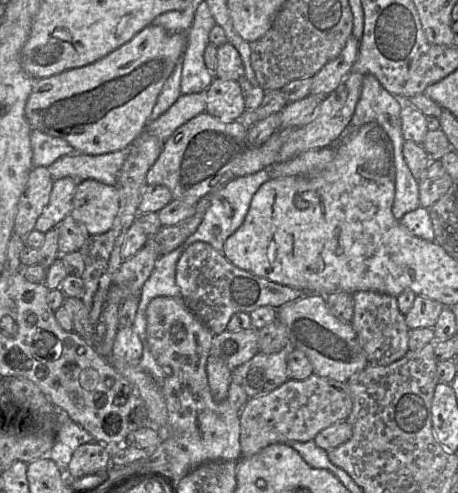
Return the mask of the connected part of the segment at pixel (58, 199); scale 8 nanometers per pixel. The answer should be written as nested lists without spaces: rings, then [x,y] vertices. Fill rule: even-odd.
[[[128,147],[123,150],[101,155],[66,155],[47,167],[54,179],[54,183],[49,203],[38,218],[35,224],[35,230],[46,233],[49,230],[58,227],[60,223],[70,215],[78,182],[84,180],[96,180],[106,185],[115,186],[117,175],[129,154],[129,150],[130,148]]]

